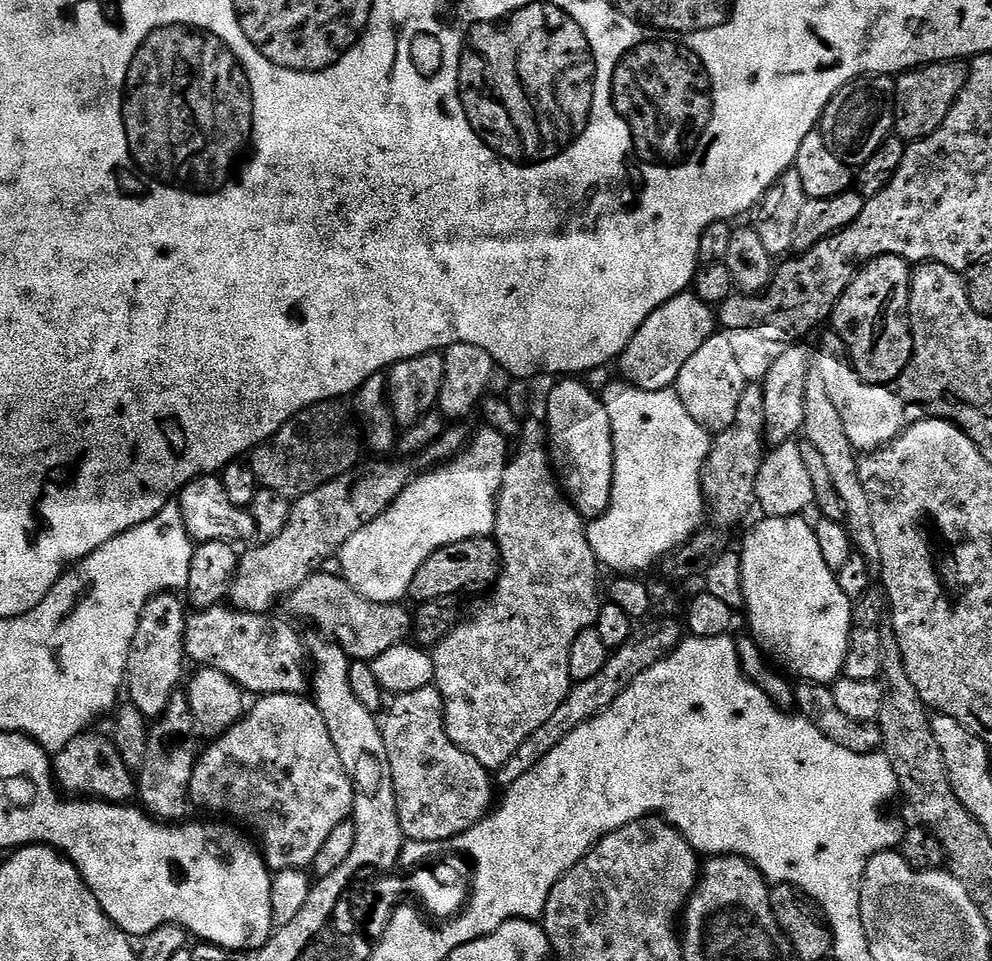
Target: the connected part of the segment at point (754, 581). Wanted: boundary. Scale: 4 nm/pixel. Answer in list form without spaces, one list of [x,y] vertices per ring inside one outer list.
[[[769,516],[761,519],[761,524],[749,534],[744,540],[744,548],[740,552],[740,557],[744,563],[744,608],[748,612],[748,624],[752,627],[751,635],[758,641],[761,649],[765,653],[777,656],[780,660],[785,660],[794,671],[801,677],[804,682],[814,684],[831,685],[840,679],[844,663],[848,657],[848,648],[852,645],[852,630],[854,627],[854,602],[842,590],[837,573],[826,562],[826,558],[822,558],[822,546],[818,546],[818,538],[816,537],[816,529],[811,523],[807,524],[804,518],[800,516]]]

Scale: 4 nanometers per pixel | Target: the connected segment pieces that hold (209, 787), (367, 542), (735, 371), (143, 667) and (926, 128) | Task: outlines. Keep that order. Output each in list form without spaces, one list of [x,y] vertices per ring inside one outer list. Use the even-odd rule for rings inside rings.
[[[294,692],[261,695],[243,719],[217,735],[213,739],[216,741],[201,751],[194,768],[191,799],[212,812],[221,812],[224,815],[221,817],[231,818],[245,829],[253,828],[260,835],[262,855],[273,873],[315,865],[318,850],[326,846],[334,826],[349,819],[356,807],[358,793],[349,765],[340,757],[336,737],[315,699],[306,697]]]
[[[484,426],[480,433],[471,437],[470,443],[458,456],[453,456],[443,466],[428,470],[425,476],[417,475],[412,483],[402,490],[402,494],[374,522],[370,522],[338,553],[339,571],[348,583],[353,584],[360,593],[374,602],[394,604],[403,601],[411,593],[414,574],[418,566],[447,544],[462,542],[475,536],[492,536],[496,526],[496,511],[500,490],[504,487],[504,471],[508,469],[510,459],[510,440],[498,429]]]
[[[717,330],[710,338],[706,338],[706,342],[702,342],[702,346],[694,350],[686,366],[682,366],[682,374],[678,374],[675,387],[692,409],[692,415],[705,428],[723,430],[736,423],[740,418],[741,407],[745,403],[744,391],[750,388],[749,380],[739,361],[737,333]]]
[[[161,592],[153,596],[142,610],[138,630],[132,643],[130,671],[126,677],[126,692],[131,703],[138,706],[141,713],[149,718],[163,716],[172,697],[177,695],[180,679],[184,676],[184,635],[188,625],[189,609],[185,601],[172,592]]]
[[[963,59],[937,60],[935,64],[925,64],[903,73],[896,80],[895,135],[911,142],[934,134],[934,130],[946,122],[946,114],[950,114],[967,81],[968,64]]]

